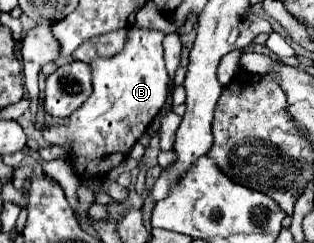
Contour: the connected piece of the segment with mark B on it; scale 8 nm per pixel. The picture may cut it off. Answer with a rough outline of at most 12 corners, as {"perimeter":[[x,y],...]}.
{"perimeter":[[131,27],[89,63],[91,97],[43,129],[69,147],[79,217],[165,105],[165,33]]}

